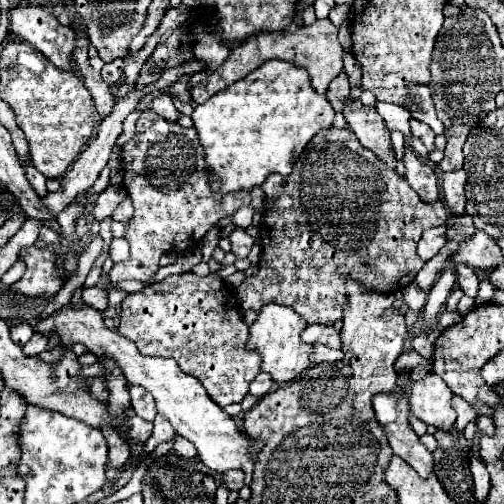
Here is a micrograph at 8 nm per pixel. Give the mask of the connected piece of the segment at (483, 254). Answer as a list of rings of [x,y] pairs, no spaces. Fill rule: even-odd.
[[[476,231],[472,237],[460,243],[452,255],[452,263],[464,263],[480,271],[492,271],[502,261],[502,249],[490,235]]]

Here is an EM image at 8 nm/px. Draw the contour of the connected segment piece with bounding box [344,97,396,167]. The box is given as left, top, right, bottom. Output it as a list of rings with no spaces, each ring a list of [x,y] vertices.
[[[346,99],[344,101],[344,117],[358,137],[358,141],[370,149],[382,163],[388,167],[396,167],[396,157],[390,143],[390,131],[384,125],[384,119],[376,113],[374,107],[366,107],[360,99]]]

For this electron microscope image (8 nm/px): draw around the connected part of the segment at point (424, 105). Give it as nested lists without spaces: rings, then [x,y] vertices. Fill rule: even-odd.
[[[416,85],[414,87],[414,103],[410,107],[410,115],[414,119],[430,125],[436,135],[444,133],[444,125],[436,117],[436,109],[434,109],[434,103],[432,103],[432,95],[430,95],[430,89],[426,85]]]

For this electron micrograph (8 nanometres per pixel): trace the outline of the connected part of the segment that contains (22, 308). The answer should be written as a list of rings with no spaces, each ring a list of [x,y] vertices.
[[[16,305],[14,307],[20,321],[28,323],[34,331],[50,337],[50,335],[58,335],[60,343],[64,347],[72,347],[74,343],[82,343],[88,347],[90,353],[94,353],[96,357],[100,357],[102,361],[110,359],[112,363],[118,363],[118,367],[122,369],[124,377],[128,379],[130,385],[142,385],[144,389],[148,389],[156,401],[156,409],[160,415],[164,415],[174,431],[188,439],[200,459],[216,473],[226,473],[234,467],[244,469],[246,473],[246,485],[250,485],[252,481],[252,469],[254,469],[254,461],[256,461],[256,453],[264,447],[262,441],[254,441],[254,445],[250,447],[248,441],[240,435],[238,425],[234,423],[234,419],[224,413],[206,393],[206,389],[202,387],[202,383],[198,379],[194,379],[192,375],[186,375],[184,371],[180,371],[180,367],[176,365],[174,359],[164,359],[164,357],[146,357],[142,355],[136,345],[132,341],[128,341],[126,337],[122,337],[118,331],[108,329],[104,325],[104,315],[94,309],[94,307],[70,307],[64,305],[62,309],[54,311],[48,317],[42,317],[42,307],[34,305]]]

